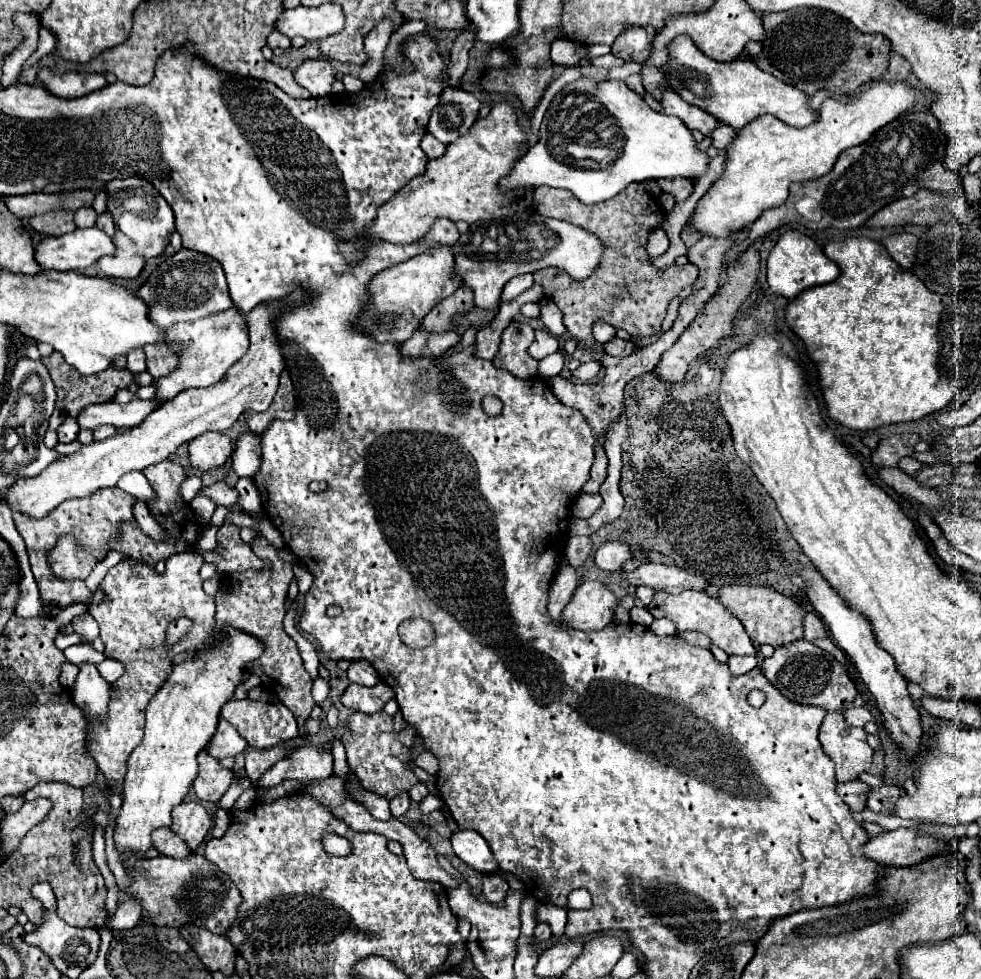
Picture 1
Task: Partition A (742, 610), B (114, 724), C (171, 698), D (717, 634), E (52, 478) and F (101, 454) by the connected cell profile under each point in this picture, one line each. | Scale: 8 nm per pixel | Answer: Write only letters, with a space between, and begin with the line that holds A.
A
B
C
D
E F

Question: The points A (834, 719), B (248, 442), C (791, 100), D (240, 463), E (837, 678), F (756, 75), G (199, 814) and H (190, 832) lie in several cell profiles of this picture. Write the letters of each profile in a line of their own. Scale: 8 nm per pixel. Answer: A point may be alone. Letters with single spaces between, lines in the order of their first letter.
A
B D
C F
E
G H

